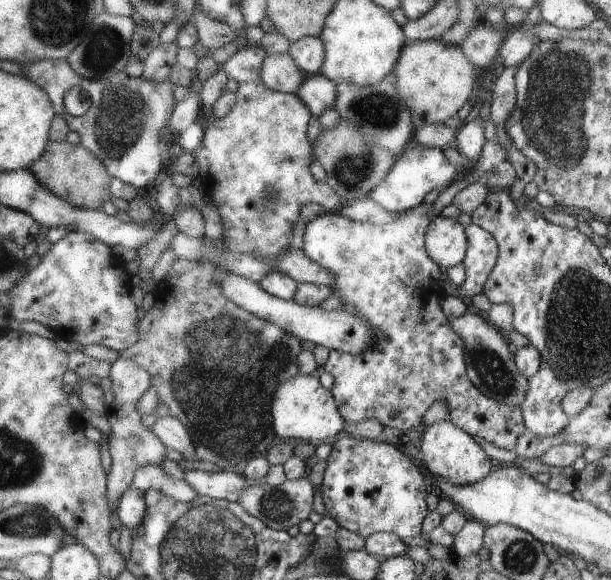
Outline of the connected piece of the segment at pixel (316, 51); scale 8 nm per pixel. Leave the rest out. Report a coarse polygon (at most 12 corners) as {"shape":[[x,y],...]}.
{"shape":[[319,36],[291,42],[287,50],[306,76],[321,73]]}

